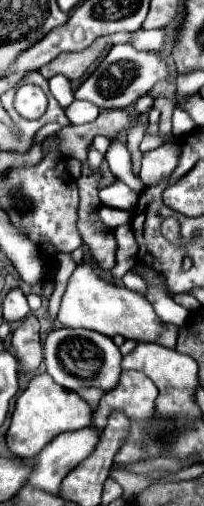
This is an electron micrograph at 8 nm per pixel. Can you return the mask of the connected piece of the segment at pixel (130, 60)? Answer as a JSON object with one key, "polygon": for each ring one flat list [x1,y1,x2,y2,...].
{"polygon":[[114,44,98,68,82,82,82,86,74,92,76,100,88,100,98,108,128,108,140,96,148,94,158,80,168,76,168,66,158,54,136,52,130,44]]}

